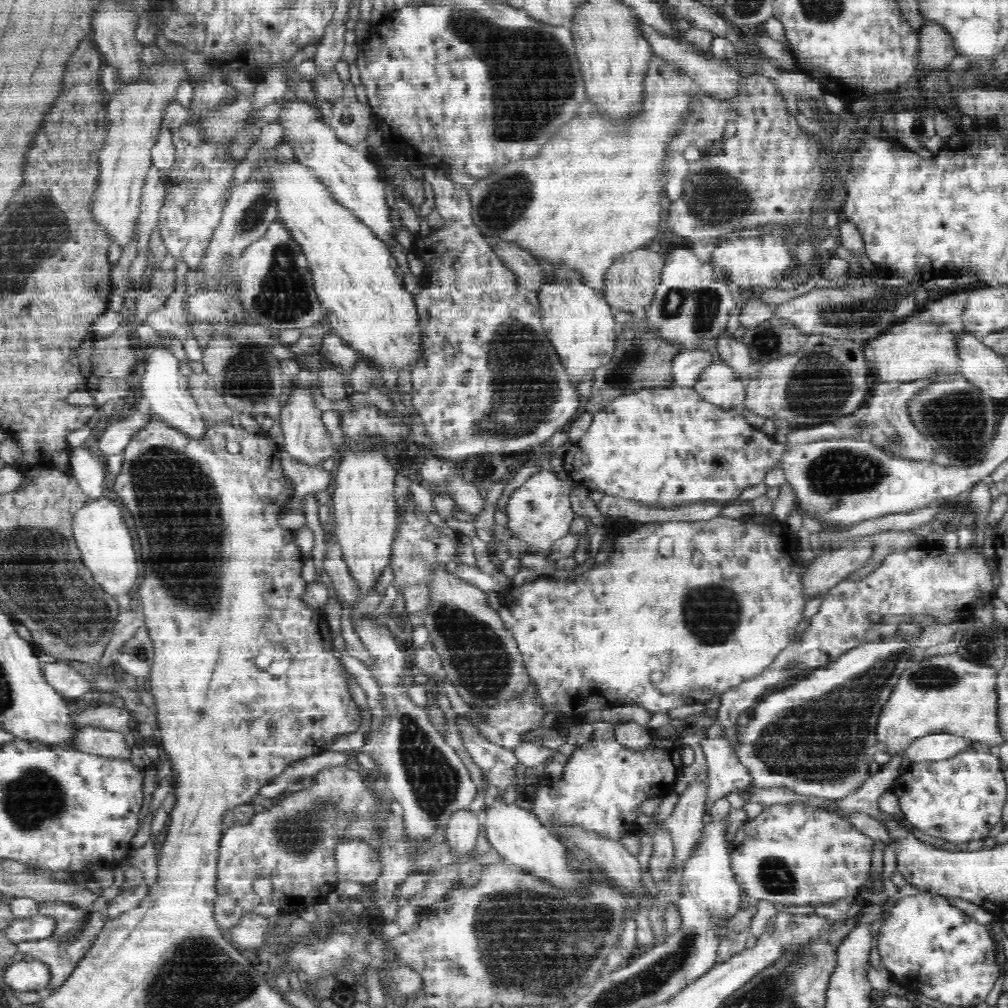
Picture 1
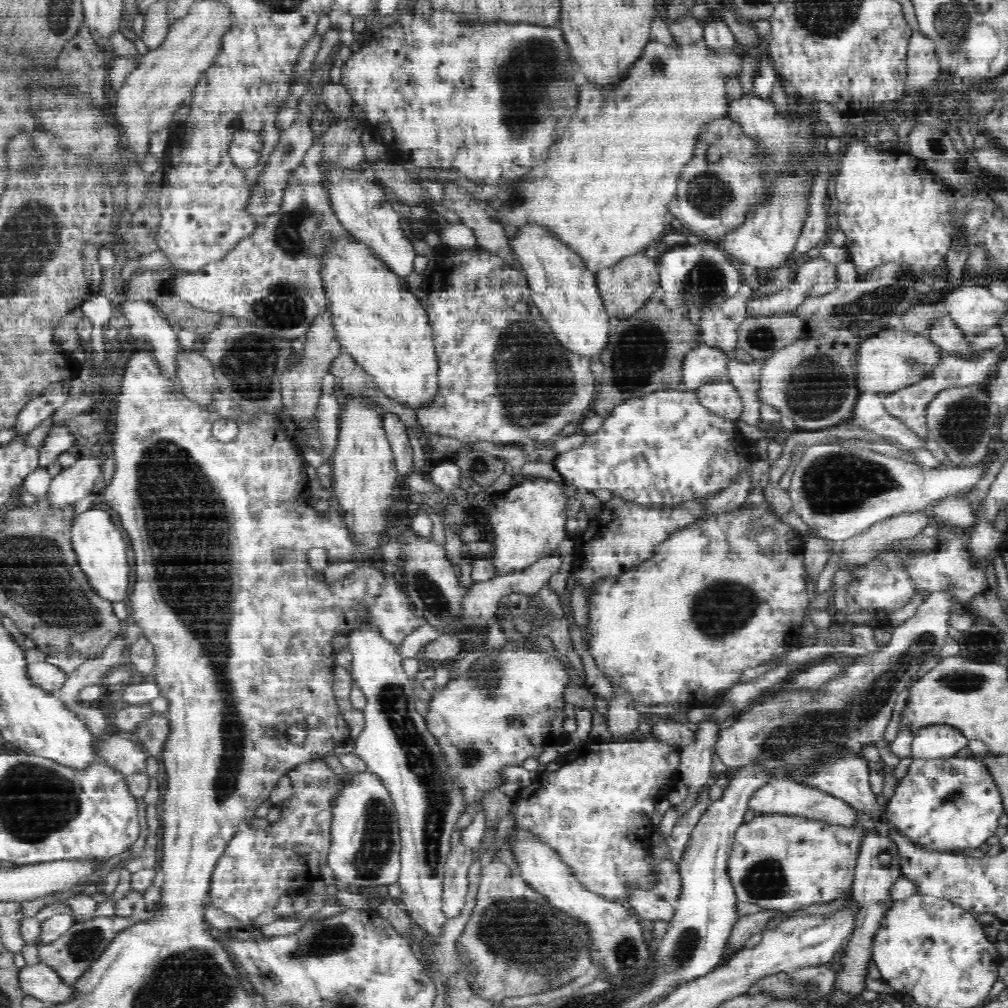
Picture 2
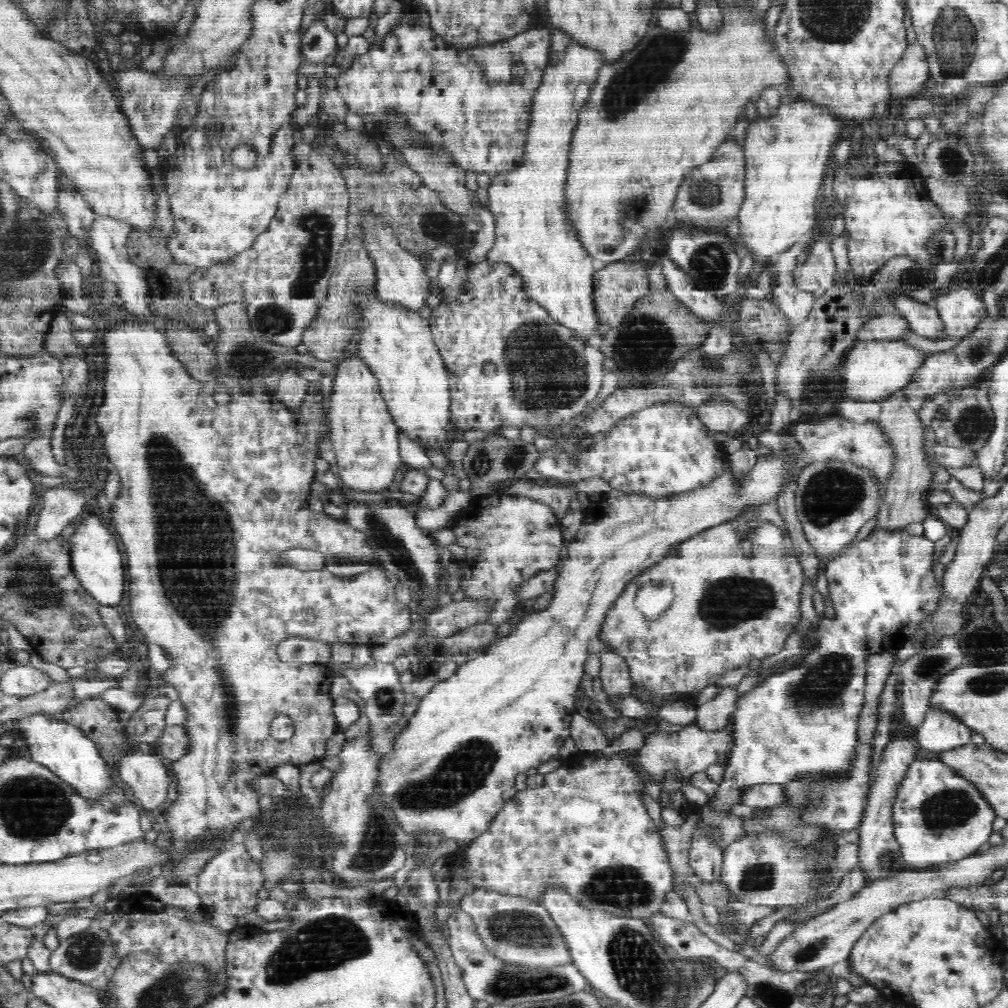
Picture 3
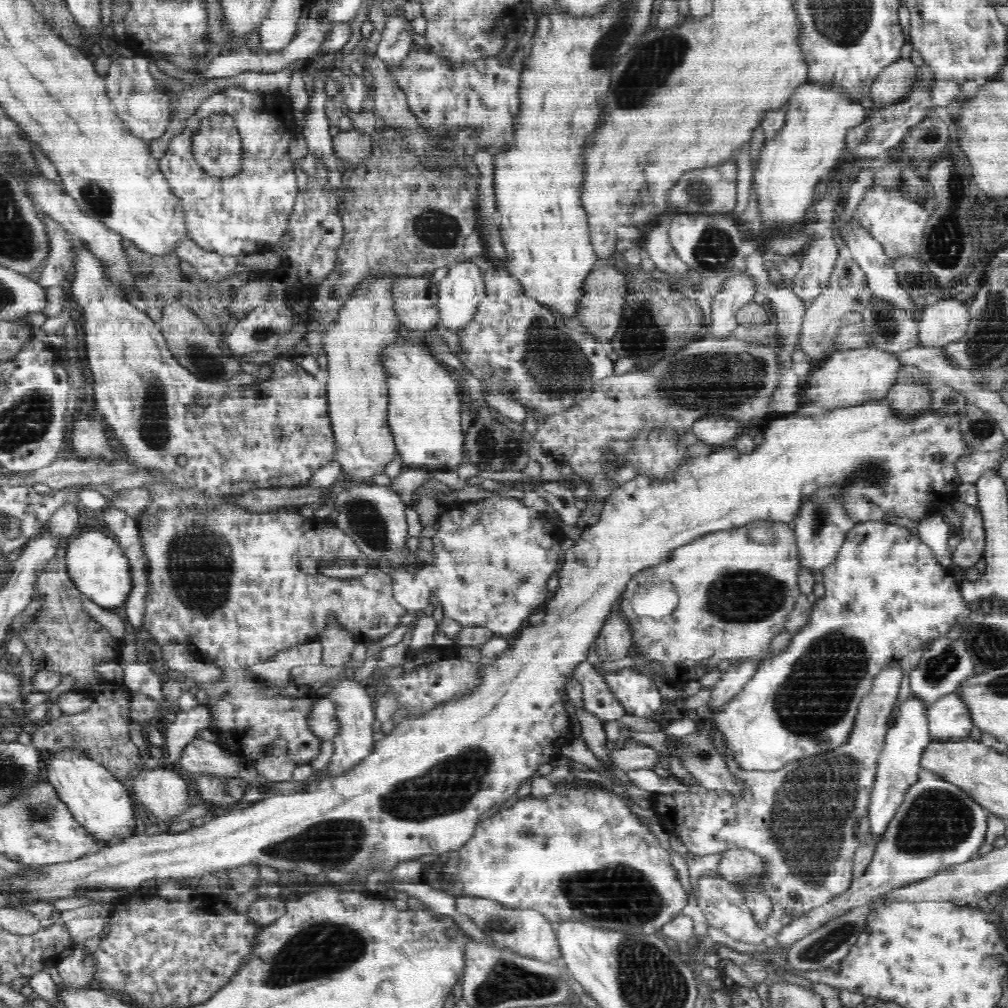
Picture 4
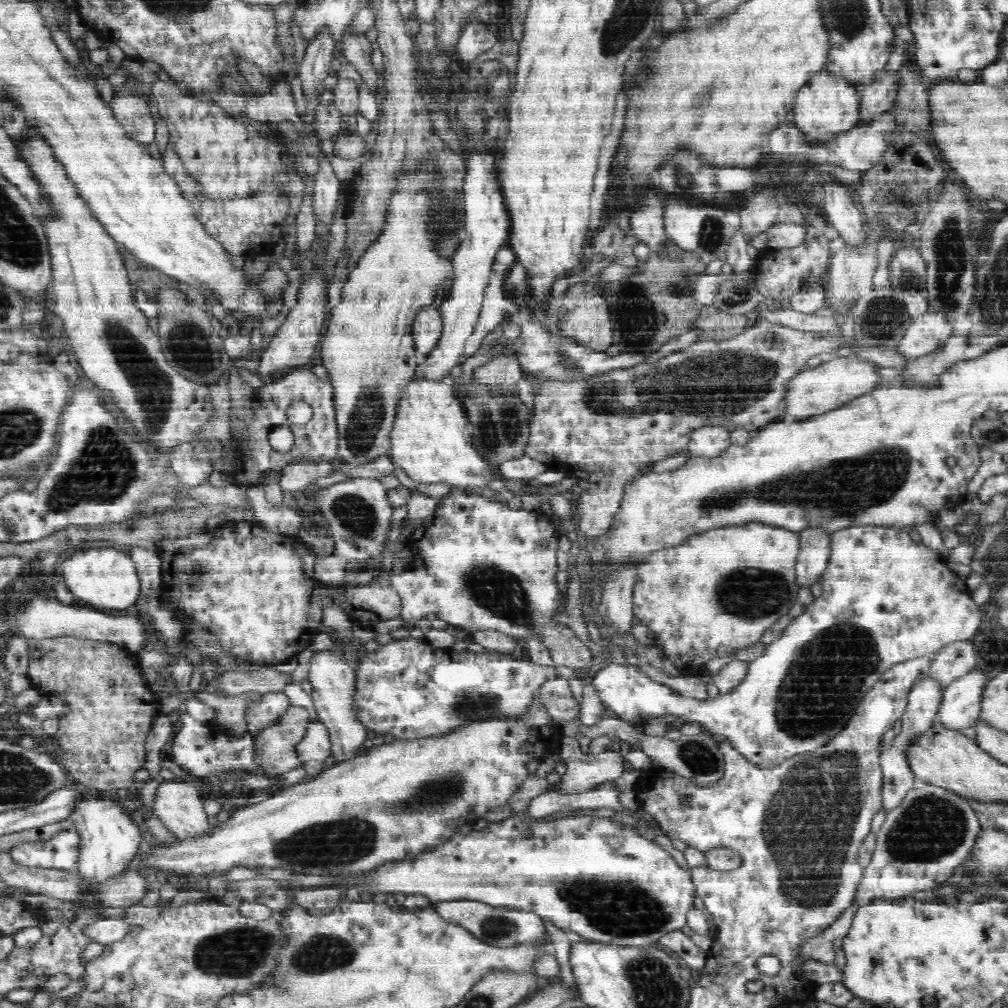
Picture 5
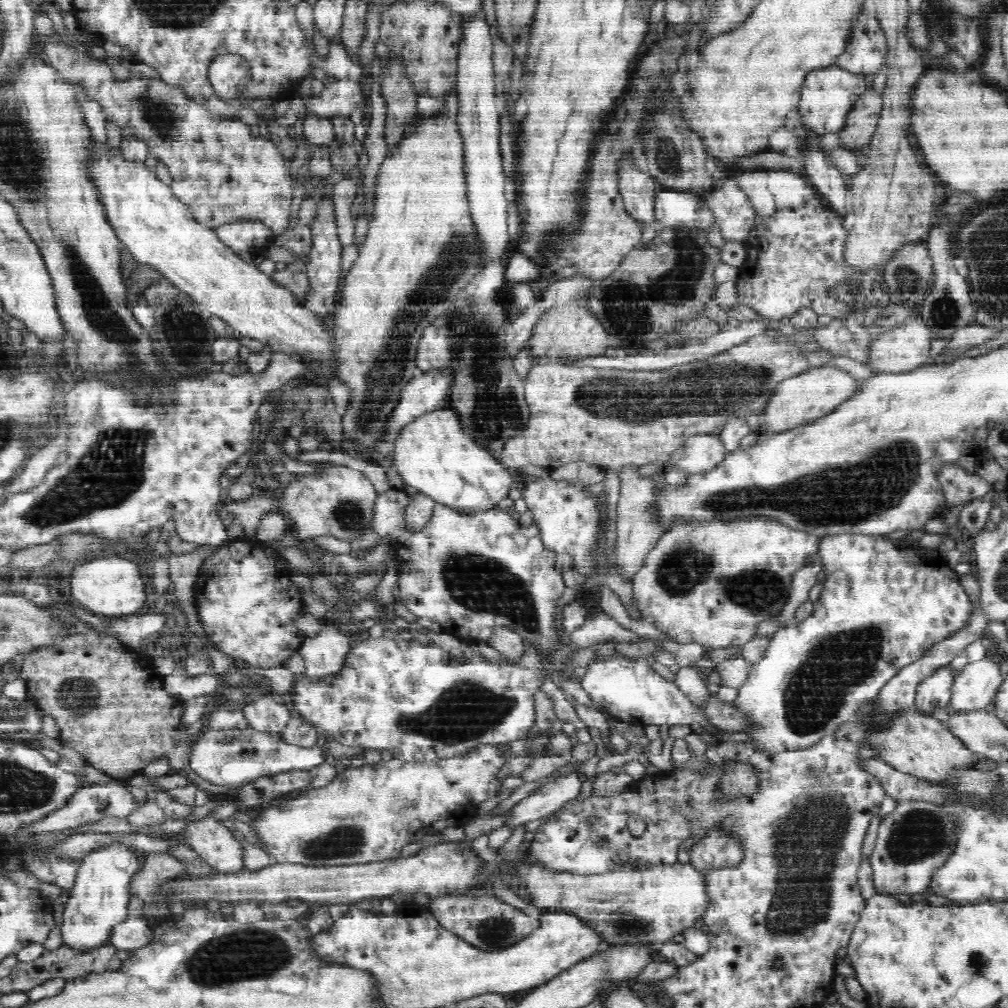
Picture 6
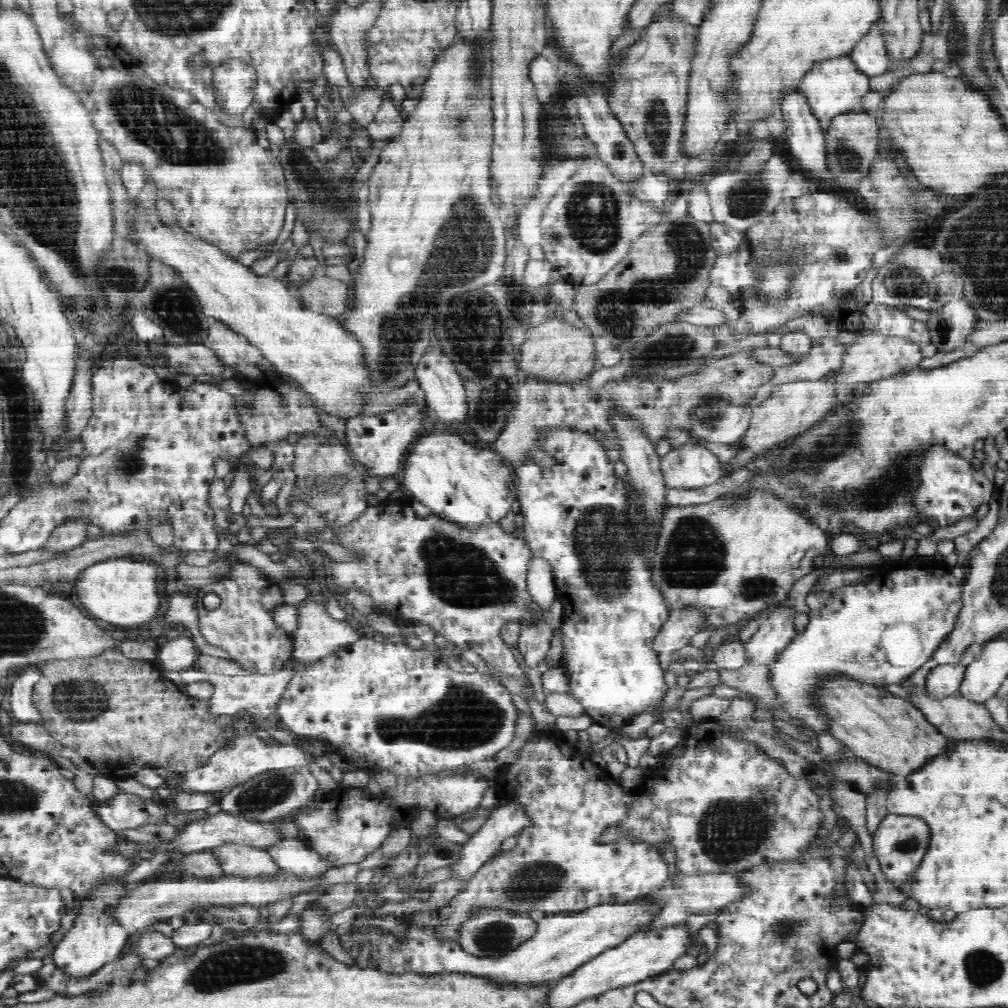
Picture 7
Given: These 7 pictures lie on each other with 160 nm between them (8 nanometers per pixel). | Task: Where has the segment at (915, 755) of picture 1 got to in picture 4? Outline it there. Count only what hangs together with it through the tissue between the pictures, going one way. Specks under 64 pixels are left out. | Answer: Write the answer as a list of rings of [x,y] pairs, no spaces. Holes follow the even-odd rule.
[[[956,693],[939,698],[926,710],[932,744],[962,742],[970,739],[972,719]]]

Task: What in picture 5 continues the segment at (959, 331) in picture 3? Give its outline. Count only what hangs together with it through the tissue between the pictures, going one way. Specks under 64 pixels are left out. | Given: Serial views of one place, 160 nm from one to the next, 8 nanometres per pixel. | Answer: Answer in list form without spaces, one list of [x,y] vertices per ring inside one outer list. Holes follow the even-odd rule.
[[[929,311],[918,316],[900,341],[899,352],[906,356],[931,354],[940,344],[954,335],[954,321],[948,315]]]

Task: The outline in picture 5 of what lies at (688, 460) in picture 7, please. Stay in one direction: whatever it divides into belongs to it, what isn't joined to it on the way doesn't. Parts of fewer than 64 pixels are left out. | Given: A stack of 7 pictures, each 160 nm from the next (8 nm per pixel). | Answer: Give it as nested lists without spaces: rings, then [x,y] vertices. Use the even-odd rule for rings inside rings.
[[[700,426],[690,433],[687,450],[691,456],[714,456],[731,445],[730,435],[734,428],[728,426]]]

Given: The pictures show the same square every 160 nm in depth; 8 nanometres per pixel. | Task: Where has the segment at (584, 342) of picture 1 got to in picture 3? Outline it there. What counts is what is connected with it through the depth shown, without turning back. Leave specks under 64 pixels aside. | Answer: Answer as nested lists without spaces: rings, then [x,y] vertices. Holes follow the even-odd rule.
[[[553,32],[550,64],[534,97],[524,164],[512,173],[495,176],[486,188],[488,206],[495,218],[495,243],[487,258],[510,264],[522,276],[528,297],[572,336],[588,342],[602,324],[594,301],[595,271],[593,260],[564,221],[562,190],[570,136],[578,110],[596,82],[602,58],[594,50],[578,48],[580,45],[572,44],[566,33]]]

